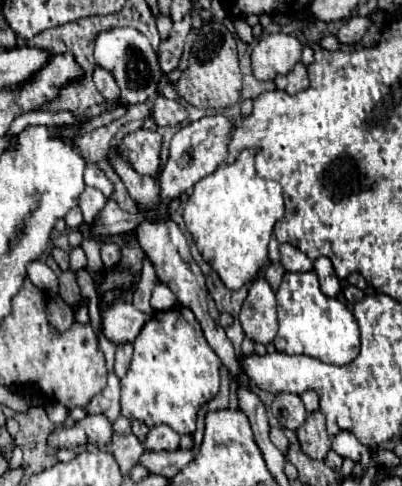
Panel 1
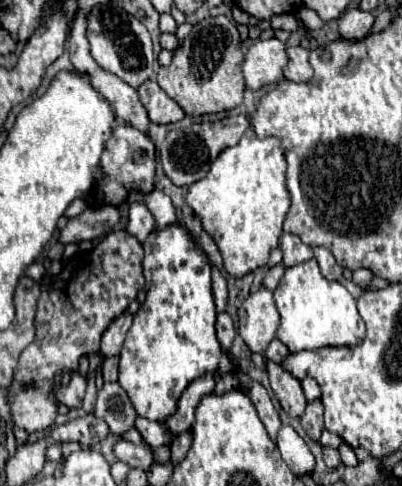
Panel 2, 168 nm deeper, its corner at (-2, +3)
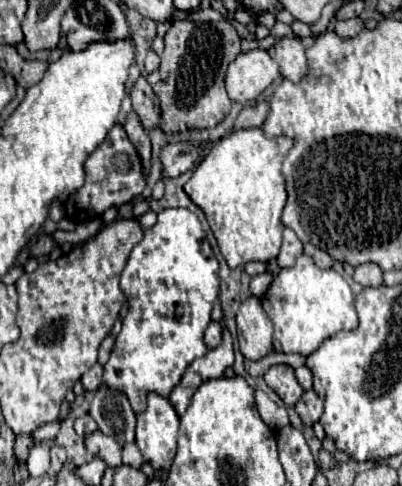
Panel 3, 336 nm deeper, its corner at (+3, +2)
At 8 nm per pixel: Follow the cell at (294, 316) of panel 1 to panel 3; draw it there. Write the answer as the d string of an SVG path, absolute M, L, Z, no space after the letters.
M302 254L292 268L282 268L268 292L262 296L262 306L274 322L274 350L312 354L318 344L342 330L356 330L358 316L354 310L354 296L348 282L336 270L322 270L314 260Z

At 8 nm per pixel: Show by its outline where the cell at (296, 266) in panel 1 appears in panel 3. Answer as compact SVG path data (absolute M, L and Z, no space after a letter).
M284 228L284 240L282 240L282 248L280 248L280 254L278 254L278 266L280 268L290 268L294 266L296 258L302 254L302 242L298 240L298 236L290 230L290 228Z

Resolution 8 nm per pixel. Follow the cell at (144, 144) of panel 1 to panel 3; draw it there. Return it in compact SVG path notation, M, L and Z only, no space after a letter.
M116 124L106 140L88 156L86 160L86 184L68 198L66 204L66 216L72 218L72 206L78 210L88 210L92 214L104 214L110 206L122 206L126 202L130 202L132 198L140 196L146 188L146 176L142 172L142 162L140 156L136 152L136 148L132 146L126 130Z

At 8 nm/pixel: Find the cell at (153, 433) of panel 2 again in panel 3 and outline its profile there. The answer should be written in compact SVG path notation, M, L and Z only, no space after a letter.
M158 394L148 396L148 408L146 412L140 412L136 422L136 446L144 454L144 460L152 464L154 470L158 468L170 468L174 454L176 454L176 442L178 442L178 414L174 406L168 402L168 398L162 398Z

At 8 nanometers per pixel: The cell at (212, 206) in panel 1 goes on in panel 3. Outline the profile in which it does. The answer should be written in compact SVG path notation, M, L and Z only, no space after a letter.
M260 128L230 132L212 144L192 178L184 184L184 192L206 214L230 268L246 262L268 262L280 252L280 216L286 204L286 184L280 168L286 148L286 140L268 140Z

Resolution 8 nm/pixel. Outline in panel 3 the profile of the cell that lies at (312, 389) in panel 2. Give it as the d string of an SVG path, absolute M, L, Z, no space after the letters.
M300 366L300 368L296 368L294 372L296 372L296 378L298 378L300 386L302 386L304 390L312 390L312 374L310 374L310 370L308 370L306 366Z

